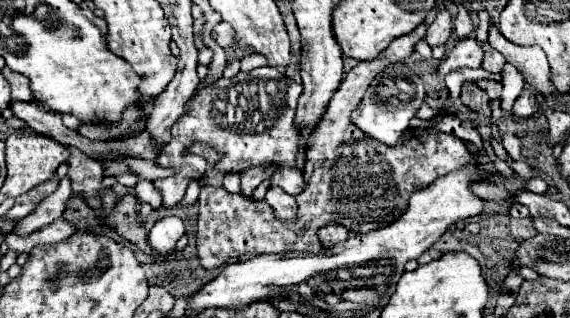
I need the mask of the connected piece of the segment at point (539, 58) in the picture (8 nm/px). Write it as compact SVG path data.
M490 24L488 44L494 50L498 50L512 66L516 66L528 84L532 84L534 88L538 88L540 92L544 92L546 98L552 98L550 68L548 68L548 58L542 52L542 48L538 48L538 46L526 48L526 46L516 46L516 44L508 42L500 34L500 30L496 28L496 24Z

